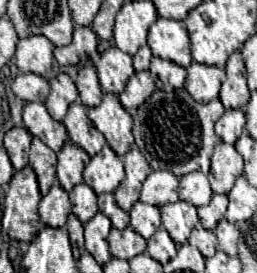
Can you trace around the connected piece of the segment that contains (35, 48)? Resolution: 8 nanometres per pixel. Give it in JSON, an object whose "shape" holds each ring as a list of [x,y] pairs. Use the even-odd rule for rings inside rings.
{"shape":[[[26,36],[16,46],[16,66],[20,72],[34,72],[44,76],[52,68],[52,42],[46,36]]]}

